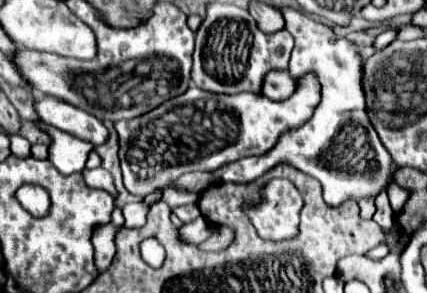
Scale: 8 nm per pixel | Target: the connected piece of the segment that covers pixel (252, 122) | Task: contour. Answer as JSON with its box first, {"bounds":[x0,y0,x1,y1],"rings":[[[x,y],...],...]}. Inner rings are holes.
{"bounds":[117,73,321,197],"rings":[[[309,73],[299,81],[297,91],[285,101],[271,101],[259,93],[215,95],[191,85],[183,95],[161,103],[137,119],[117,121],[125,187],[133,195],[143,197],[143,185],[153,185],[153,175],[181,175],[191,161],[219,167],[269,151],[285,131],[301,127],[320,102],[321,85],[317,77]],[[133,153],[139,155],[135,157]]]}

